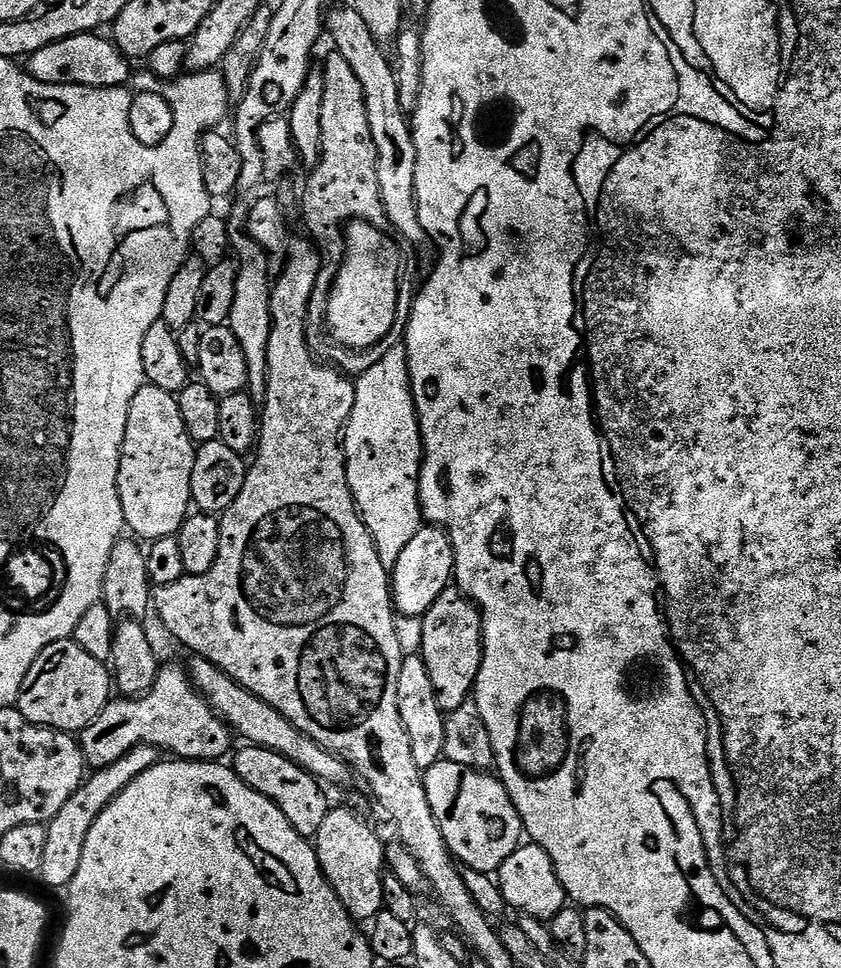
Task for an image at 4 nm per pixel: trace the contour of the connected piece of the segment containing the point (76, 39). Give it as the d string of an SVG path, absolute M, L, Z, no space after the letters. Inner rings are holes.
M79 32L73 36L62 38L58 42L50 42L42 46L42 50L31 53L26 60L26 71L38 82L47 84L65 84L66 86L86 86L87 88L122 88L129 82L128 67L130 61L118 50L111 40L96 37L94 32Z

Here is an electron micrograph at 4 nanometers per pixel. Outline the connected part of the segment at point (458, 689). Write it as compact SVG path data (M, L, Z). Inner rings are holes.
M449 586L442 590L442 594L438 594L438 602L434 602L434 606L430 606L430 610L422 617L422 646L418 655L426 662L426 670L430 670L430 682L434 682L434 694L442 711L447 714L469 703L484 657L484 622L480 619L480 609L468 599L465 592Z

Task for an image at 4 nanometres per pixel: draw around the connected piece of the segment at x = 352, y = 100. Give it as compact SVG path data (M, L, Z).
M337 54L322 65L326 90L322 99L322 138L320 163L311 169L304 194L304 218L310 227L309 237L316 244L320 255L326 260L345 256L344 227L353 220L362 220L376 228L387 229L388 220L384 217L382 198L378 190L378 162L374 138L370 134L370 118L366 118L366 94L362 94L362 85L354 74L353 67L345 58Z

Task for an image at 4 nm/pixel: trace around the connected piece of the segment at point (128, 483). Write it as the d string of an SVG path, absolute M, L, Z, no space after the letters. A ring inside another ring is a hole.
M145 383L138 394L134 394L134 402L130 402L118 466L122 514L127 531L133 537L153 542L179 533L194 504L192 475L196 450L197 445L192 443L186 430L186 422L182 422L182 410L178 410L176 396Z

